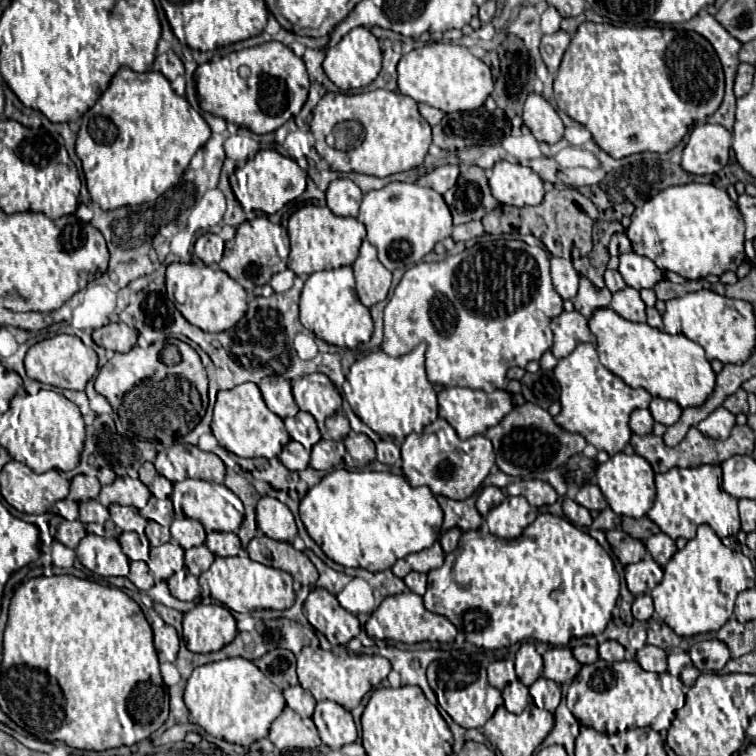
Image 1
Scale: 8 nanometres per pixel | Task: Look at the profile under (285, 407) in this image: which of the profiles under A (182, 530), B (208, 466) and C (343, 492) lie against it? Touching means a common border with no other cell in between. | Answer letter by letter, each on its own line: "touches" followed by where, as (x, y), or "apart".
A: apart
B: apart
C: apart

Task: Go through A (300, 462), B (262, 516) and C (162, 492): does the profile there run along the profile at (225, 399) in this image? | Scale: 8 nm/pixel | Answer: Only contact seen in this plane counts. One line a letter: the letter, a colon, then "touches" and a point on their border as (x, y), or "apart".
A: touches (282, 448)
B: apart
C: apart

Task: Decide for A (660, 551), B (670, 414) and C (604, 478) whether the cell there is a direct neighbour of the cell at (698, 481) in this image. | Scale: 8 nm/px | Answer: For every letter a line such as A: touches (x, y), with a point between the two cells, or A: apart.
A: touches (667, 534)
B: apart
C: touches (654, 496)

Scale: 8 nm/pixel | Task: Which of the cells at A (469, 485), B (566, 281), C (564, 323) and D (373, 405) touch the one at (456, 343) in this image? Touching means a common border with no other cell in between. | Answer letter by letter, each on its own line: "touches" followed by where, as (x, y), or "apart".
A: apart
B: touches (552, 280)
C: touches (552, 330)
D: touches (410, 352)

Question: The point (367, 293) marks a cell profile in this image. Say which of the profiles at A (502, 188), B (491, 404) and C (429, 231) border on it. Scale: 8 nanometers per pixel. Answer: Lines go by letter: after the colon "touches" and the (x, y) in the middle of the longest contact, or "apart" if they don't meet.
A: apart
B: apart
C: touches (377, 255)

